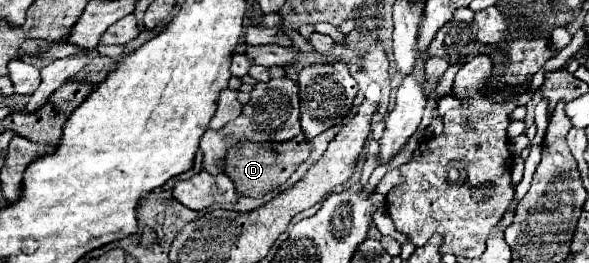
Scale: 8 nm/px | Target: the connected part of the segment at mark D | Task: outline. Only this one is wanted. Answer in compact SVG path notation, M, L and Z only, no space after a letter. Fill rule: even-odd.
M303 132L287 142L237 144L231 148L231 154L227 156L225 172L235 182L237 194L243 194L249 198L263 198L265 194L273 192L275 188L285 184L289 180L289 176L297 170L297 166L309 158L309 154L311 154L311 144Z

